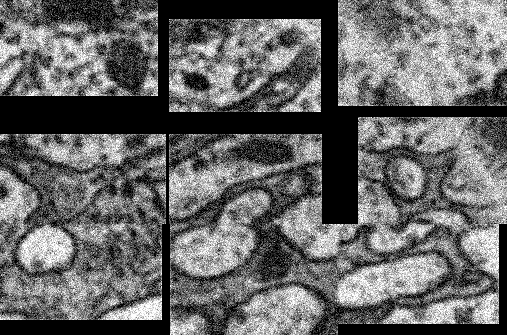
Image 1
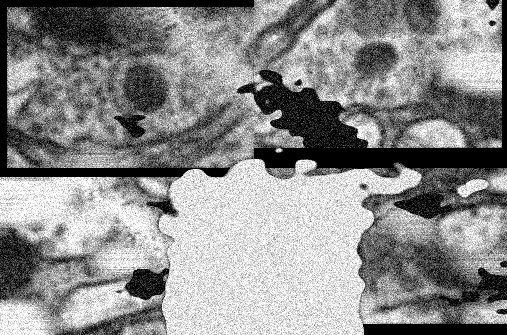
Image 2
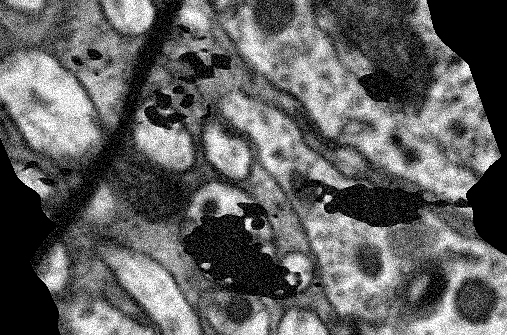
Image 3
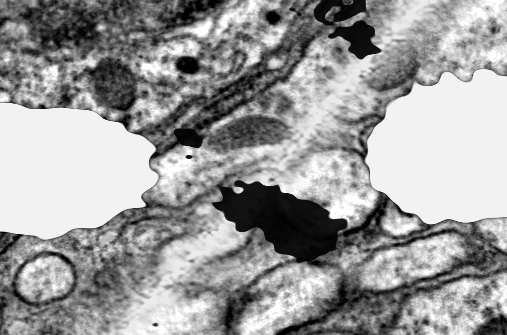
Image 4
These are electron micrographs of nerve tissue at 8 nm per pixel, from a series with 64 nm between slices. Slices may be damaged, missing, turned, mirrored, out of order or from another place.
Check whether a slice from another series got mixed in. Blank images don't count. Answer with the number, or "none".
none

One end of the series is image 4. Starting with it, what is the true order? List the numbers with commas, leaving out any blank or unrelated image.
4, 1, 2, 3

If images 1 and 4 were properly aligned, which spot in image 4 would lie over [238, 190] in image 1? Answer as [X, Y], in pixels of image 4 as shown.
[242, 171]

